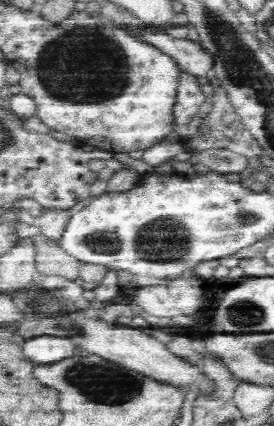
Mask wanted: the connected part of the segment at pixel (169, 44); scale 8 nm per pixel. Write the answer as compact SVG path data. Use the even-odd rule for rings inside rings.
M151 27L138 29L133 31L132 34L142 42L163 50L163 52L173 57L183 74L190 74L197 79L212 75L212 57L199 42L189 39L175 39L165 31L152 29Z

